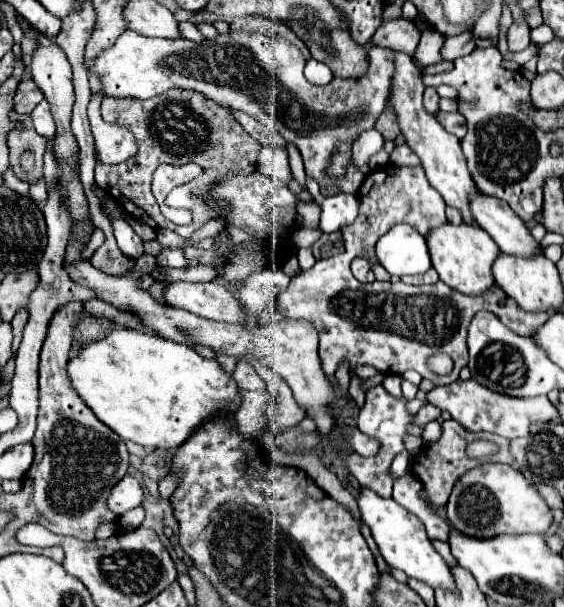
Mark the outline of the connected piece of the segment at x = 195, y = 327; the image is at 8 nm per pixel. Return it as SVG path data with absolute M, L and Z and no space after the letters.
M143 254L136 259L135 267L131 271L127 271L125 275L107 275L105 271L101 271L97 267L93 267L89 261L85 261L85 263L77 263L77 267L73 267L73 271L69 271L69 277L75 283L93 289L97 299L107 301L113 307L129 309L133 315L139 317L139 321L147 329L155 331L157 335L161 335L165 339L183 343L187 347L195 347L195 345L211 347L215 353L233 355L233 357L253 353L255 357L263 359L273 371L277 371L287 381L297 403L307 411L307 415L311 415L315 419L317 429L321 433L333 431L335 417L331 415L331 407L329 407L329 403L333 399L333 385L321 371L321 361L317 355L319 335L311 321L283 319L275 325L261 325L255 329L247 329L239 323L219 323L219 321L209 321L209 319L197 317L185 309L177 309L177 307L159 303L155 297L151 297L151 293L147 289L141 287L143 275L149 275L156 266L155 256Z

